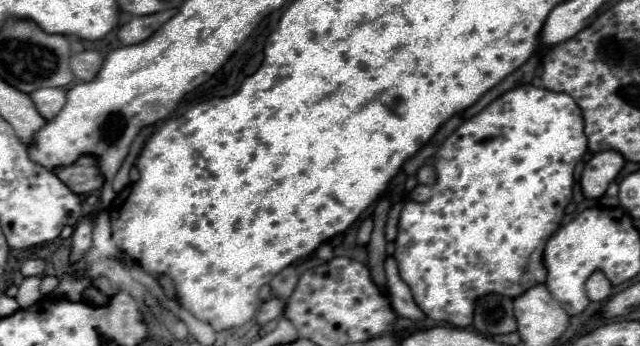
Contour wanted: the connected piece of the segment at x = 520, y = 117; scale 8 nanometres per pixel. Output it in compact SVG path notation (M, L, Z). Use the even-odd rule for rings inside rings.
M531 84L513 88L513 90L505 92L503 96L499 96L485 110L475 114L471 120L463 122L441 144L441 148L435 154L437 180L433 184L433 196L431 196L431 200L427 200L423 204L417 204L413 200L405 202L403 210L401 210L401 218L399 218L399 234L397 234L397 240L395 240L395 254L393 254L397 264L399 264L401 278L411 288L417 306L423 310L423 314L427 318L431 318L435 322L447 322L447 324L463 328L463 326L469 326L473 322L473 306L475 306L477 296L485 296L489 292L495 292L495 294L515 298L521 292L525 292L527 288L545 280L545 268L543 268L543 262L541 262L541 254L543 254L545 242L553 236L553 232L561 224L563 210L569 204L571 194L573 194L573 170L575 170L575 164L583 158L585 152L587 152L587 138L583 134L583 116L581 116L579 106L575 104L575 100L569 94L551 92L551 90L545 90L545 88L535 88ZM501 230L505 234L503 238L499 238Z

